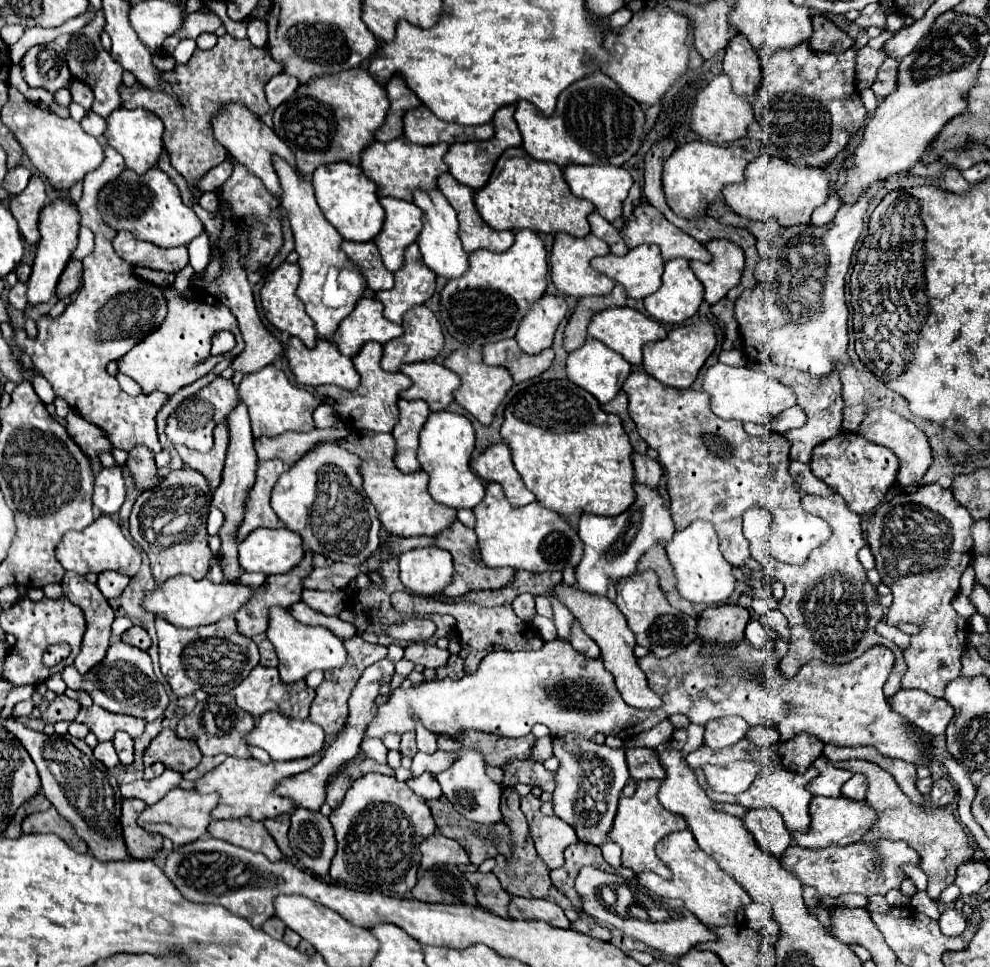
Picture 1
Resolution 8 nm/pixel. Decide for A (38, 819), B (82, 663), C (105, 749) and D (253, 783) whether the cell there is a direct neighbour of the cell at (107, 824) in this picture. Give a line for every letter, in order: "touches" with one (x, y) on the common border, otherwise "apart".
A: touches (72, 827)
B: apart
C: touches (99, 760)
D: apart

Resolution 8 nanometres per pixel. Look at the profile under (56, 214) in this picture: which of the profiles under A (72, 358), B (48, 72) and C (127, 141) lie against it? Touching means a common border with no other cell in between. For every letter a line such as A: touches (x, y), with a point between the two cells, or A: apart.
A: touches (79, 214)
B: apart
C: apart

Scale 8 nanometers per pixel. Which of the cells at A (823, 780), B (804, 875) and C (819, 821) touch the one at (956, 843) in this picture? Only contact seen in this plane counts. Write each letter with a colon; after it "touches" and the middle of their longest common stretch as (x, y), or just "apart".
A: touches (845, 768)
B: touches (895, 839)
C: touches (876, 817)

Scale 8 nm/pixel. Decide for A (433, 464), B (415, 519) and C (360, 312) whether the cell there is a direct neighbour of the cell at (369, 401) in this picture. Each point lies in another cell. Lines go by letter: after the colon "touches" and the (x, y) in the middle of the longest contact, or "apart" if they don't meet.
A: apart
B: touches (372, 430)
C: touches (367, 343)

